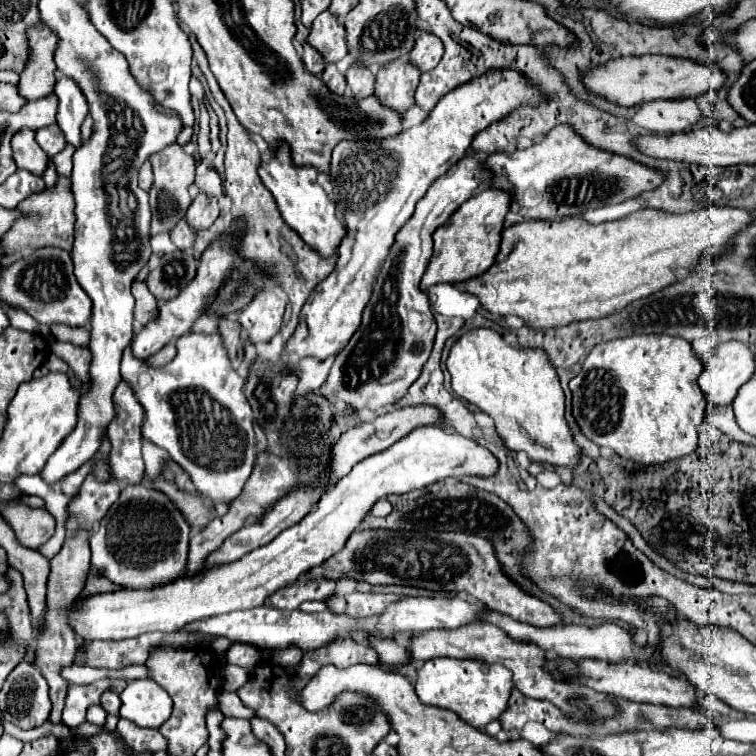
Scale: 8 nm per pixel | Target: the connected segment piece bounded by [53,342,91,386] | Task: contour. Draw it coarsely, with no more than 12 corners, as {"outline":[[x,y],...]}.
{"outline":[[55,342],[53,352],[87,386],[87,370],[91,362],[89,348],[81,350],[65,342]]}

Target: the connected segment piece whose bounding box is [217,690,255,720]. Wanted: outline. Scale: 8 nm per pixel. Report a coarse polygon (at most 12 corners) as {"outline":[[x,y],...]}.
{"outline":[[219,692],[217,706],[227,718],[253,718],[235,692]]}

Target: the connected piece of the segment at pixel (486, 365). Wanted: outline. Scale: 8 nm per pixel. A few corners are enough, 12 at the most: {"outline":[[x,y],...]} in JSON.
{"outline":[[479,328],[455,342],[453,390],[507,450],[579,466],[543,350]]}

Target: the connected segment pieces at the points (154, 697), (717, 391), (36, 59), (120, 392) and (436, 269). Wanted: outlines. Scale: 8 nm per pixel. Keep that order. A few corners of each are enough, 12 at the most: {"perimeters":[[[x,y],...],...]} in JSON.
{"perimeters":[[[131,680],[121,716],[159,728],[171,714],[169,694],[153,680]],[[717,344],[699,386],[713,408],[731,404],[755,372],[753,350]],[[41,20],[27,30],[21,94],[45,98],[57,82],[57,34]],[[127,382],[113,394],[105,462],[115,480],[141,484],[141,404]],[[485,188],[433,232],[421,288],[463,282],[499,254],[511,194]]]}

